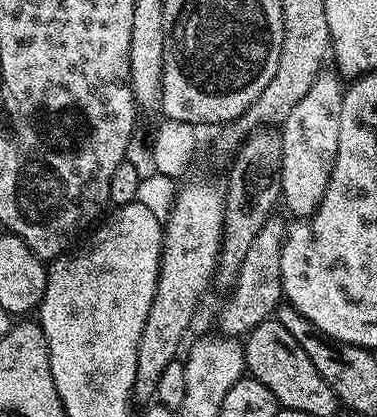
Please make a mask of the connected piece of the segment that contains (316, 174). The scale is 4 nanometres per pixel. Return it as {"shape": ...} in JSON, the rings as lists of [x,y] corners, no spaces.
{"shape":[[[322,70],[311,82],[311,90],[303,94],[303,99],[279,125],[283,142],[280,203],[291,215],[301,216],[297,218],[312,216],[319,202],[323,202],[323,194],[327,194],[327,182],[331,182],[331,170],[339,154],[339,114],[343,114],[345,90],[336,71]]]}

